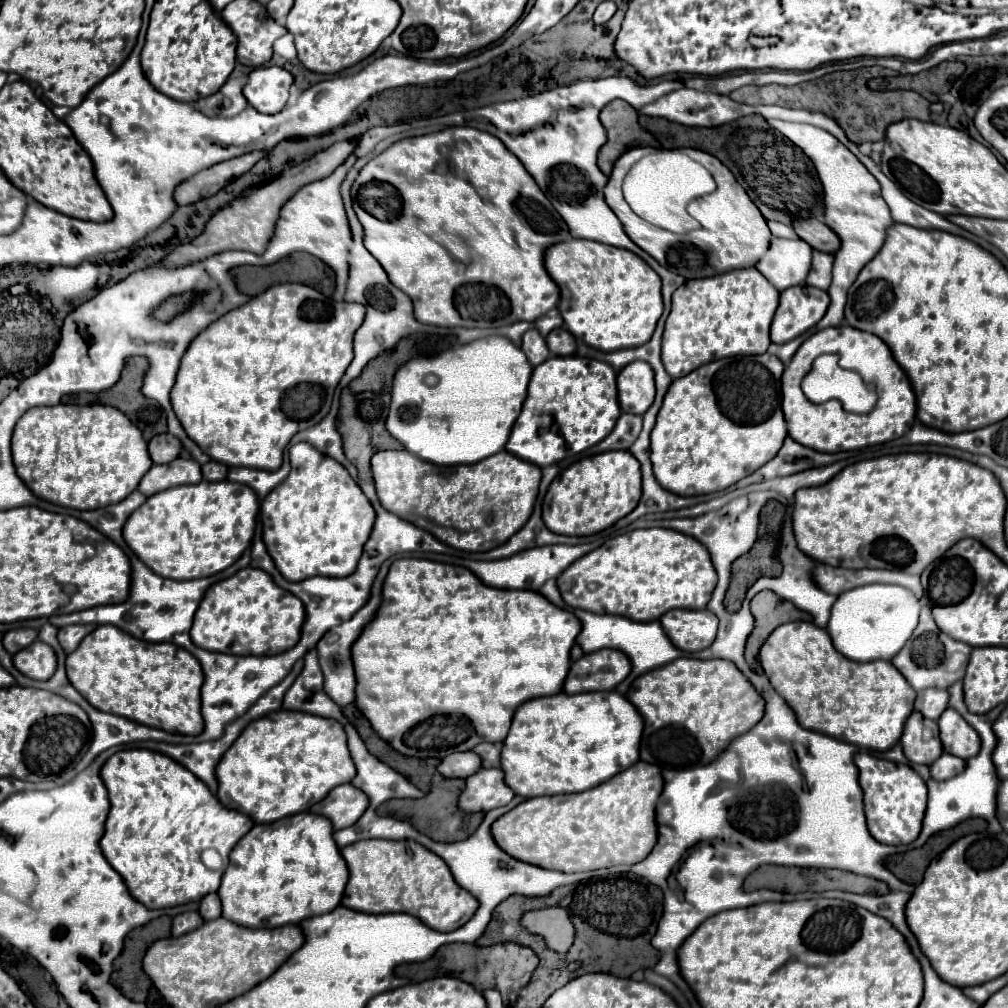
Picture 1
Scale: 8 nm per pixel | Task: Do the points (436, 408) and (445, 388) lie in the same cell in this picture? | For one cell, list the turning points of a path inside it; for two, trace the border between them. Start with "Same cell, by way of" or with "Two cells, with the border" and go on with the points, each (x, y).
Same cell, by way of (442, 400)

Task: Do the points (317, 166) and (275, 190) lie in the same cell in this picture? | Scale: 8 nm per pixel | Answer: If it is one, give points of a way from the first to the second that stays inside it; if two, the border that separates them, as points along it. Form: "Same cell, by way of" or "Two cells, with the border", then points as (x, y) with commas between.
Same cell, by way of (296, 180)

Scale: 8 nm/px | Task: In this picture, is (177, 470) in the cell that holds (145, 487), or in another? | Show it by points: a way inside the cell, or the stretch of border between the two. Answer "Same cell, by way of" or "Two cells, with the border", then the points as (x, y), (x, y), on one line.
Same cell, by way of (150, 485)

